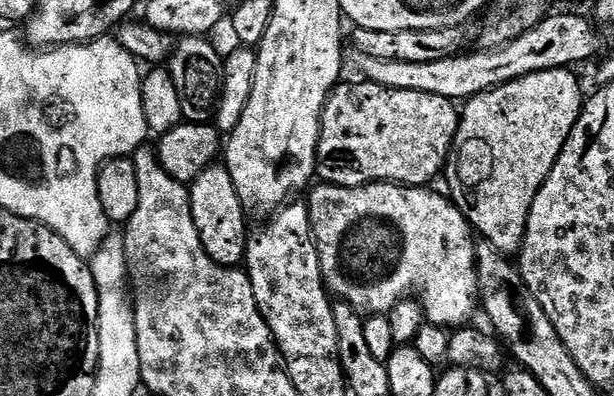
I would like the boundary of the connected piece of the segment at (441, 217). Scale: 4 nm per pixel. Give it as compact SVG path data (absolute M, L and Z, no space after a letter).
M326 184L316 185L316 190L310 191L311 202L309 201L309 209L311 212L311 227L315 232L315 242L319 246L319 259L321 260L321 268L323 269L323 280L327 284L327 289L332 295L338 296L342 301L348 302L354 306L356 310L364 315L387 314L399 302L402 302L407 290L410 286L415 286L420 282L423 290L427 293L425 297L425 313L426 321L432 326L442 326L444 328L459 328L464 325L463 322L475 310L475 302L477 306L477 291L479 289L479 271L476 261L476 239L470 238L473 234L473 227L461 211L455 207L455 203L450 197L434 194L431 188L421 186L405 186L396 184L391 190L383 190L383 196L375 198L375 216L387 216L391 220L395 220L403 230L405 230L405 238L407 238L407 248L401 248L397 242L393 242L393 236L387 236L387 240L377 240L377 242L369 242L365 246L361 246L361 250L357 250L357 254L339 254L339 262L345 260L345 268L375 268L375 276L371 276L371 280L375 280L377 284L373 284L371 288L357 288L363 284L355 284L353 280L347 280L343 276L335 276L335 272L331 268L335 268L335 260L333 260L333 252L335 246L339 244L341 236L347 232L347 228L361 216L369 216L371 214L371 204L363 204L363 186L328 186Z

